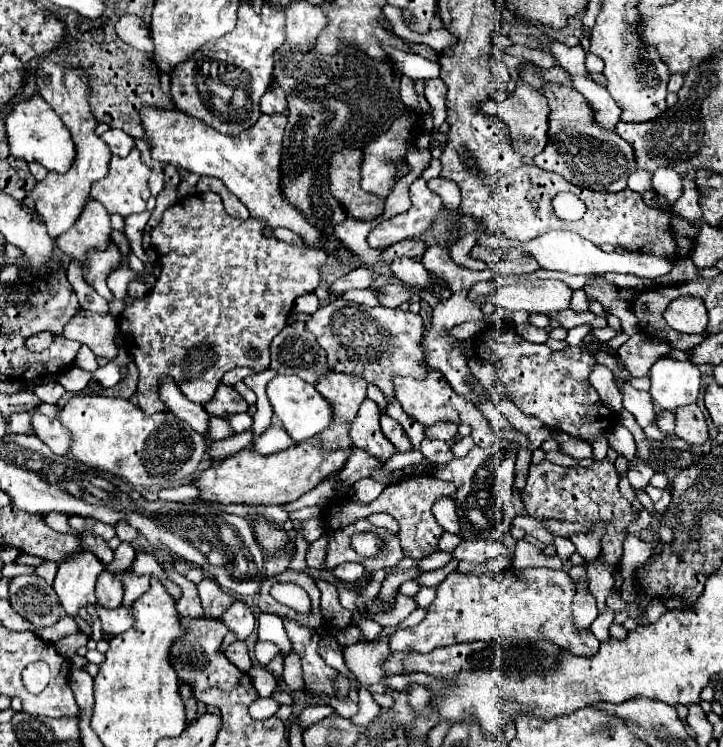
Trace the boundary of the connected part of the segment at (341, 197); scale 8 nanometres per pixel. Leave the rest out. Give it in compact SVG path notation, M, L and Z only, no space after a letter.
M343 148L337 154L333 154L329 166L331 192L339 200L339 204L347 210L349 216L359 220L373 220L383 214L385 202L361 190L359 164L361 164L361 150Z

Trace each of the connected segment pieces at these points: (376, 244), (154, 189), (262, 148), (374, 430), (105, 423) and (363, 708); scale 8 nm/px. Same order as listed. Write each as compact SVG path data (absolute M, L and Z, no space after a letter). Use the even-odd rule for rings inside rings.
M417 178L411 186L411 208L403 214L393 216L391 220L381 222L367 238L371 248L385 250L387 246L401 242L405 238L413 238L431 230L431 224L443 214L443 202L439 194L427 188L423 178Z
M153 164L153 170L151 170L151 178L149 178L149 188L151 188L151 194L157 196L165 186L165 176L163 176L163 166L161 164Z
M145 104L141 108L141 124L147 134L147 144L151 158L161 164L173 164L201 176L219 178L239 200L247 206L251 218L265 220L263 234L275 238L273 230L287 228L295 232L307 246L323 248L329 238L325 238L313 224L307 222L305 214L297 210L285 196L281 188L281 138L287 124L285 114L261 114L257 124L243 130L239 136L225 136L215 128L207 126L203 120L193 118L177 108L159 108Z
M365 400L359 408L359 414L355 416L349 436L353 440L353 446L363 448L367 452L371 452L377 458L389 460L395 454L393 444L383 436L381 428L379 428L379 406L373 400Z
M75 396L71 398L65 408L59 414L61 424L73 434L73 446L71 454L87 464L89 468L97 468L109 474L115 474L123 480L127 480L133 486L143 486L143 488L167 488L175 484L185 484L191 482L197 476L197 466L207 454L209 440L195 432L189 422L177 418L173 412L153 412L145 414L133 400L129 398L111 398L111 396Z
M363 690L359 692L359 712L351 720L357 726L367 726L379 712L381 712L381 706L371 698L371 692Z

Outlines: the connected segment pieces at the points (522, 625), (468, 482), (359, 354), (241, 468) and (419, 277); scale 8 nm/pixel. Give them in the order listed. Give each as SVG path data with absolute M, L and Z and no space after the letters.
M507 568L493 576L457 574L451 572L437 586L437 596L431 602L427 616L413 628L397 630L391 636L391 648L403 650L435 650L459 642L495 640L495 638L525 638L551 640L575 656L591 656L599 650L599 640L591 632L573 626L571 600L575 586L565 570L551 568Z
M499 438L497 444L489 448L473 446L465 458L451 460L449 464L435 470L435 476L457 486L457 514L461 520L461 538L493 538L503 542L509 552L515 552L515 540L509 534L511 520L517 514L523 514L523 502L513 494L515 482L515 460L519 444Z
M333 300L331 304L319 308L309 320L307 330L317 338L319 346L327 352L327 366L335 372L355 372L363 380L381 388L387 398L393 398L393 374L423 378L423 354L421 354L421 336L423 320L419 314L401 308L385 306L361 306L349 304L343 300Z
M313 436L271 456L261 456L255 450L241 450L205 470L195 480L195 486L201 490L203 500L223 504L287 504L325 482L327 476L341 472L349 456L351 448L325 452L321 436Z
M395 258L391 262L391 274L407 284L413 286L427 286L429 284L429 274L423 268L421 262L413 260L413 258Z

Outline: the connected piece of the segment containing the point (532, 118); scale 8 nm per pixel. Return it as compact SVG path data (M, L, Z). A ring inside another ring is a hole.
M519 84L511 96L507 96L503 102L497 102L493 98L479 104L479 112L491 118L501 118L509 130L511 146L521 156L537 156L547 146L547 132L549 132L549 106L547 98L535 90L529 84Z

